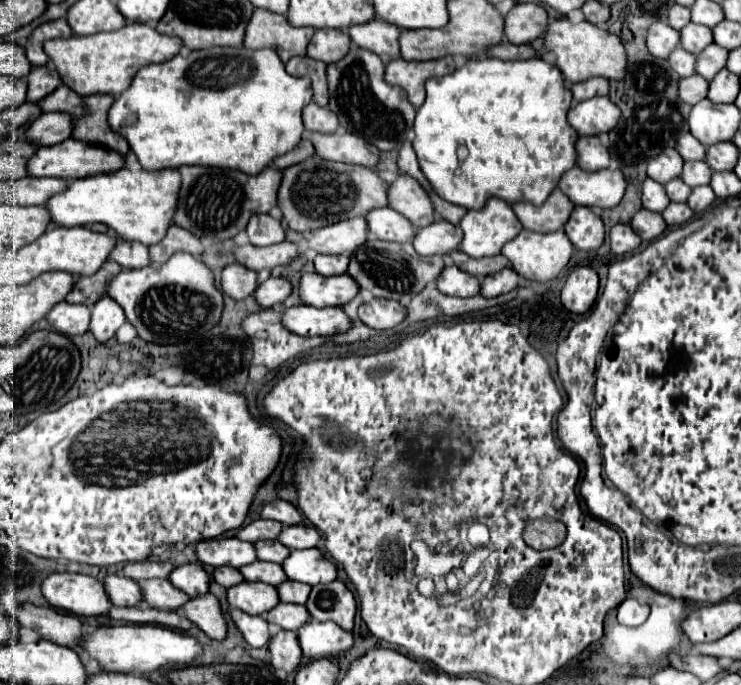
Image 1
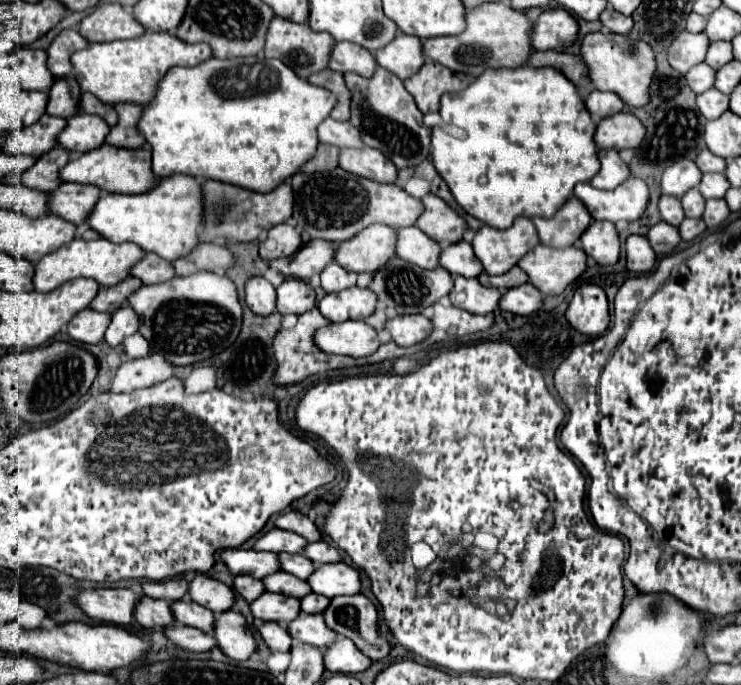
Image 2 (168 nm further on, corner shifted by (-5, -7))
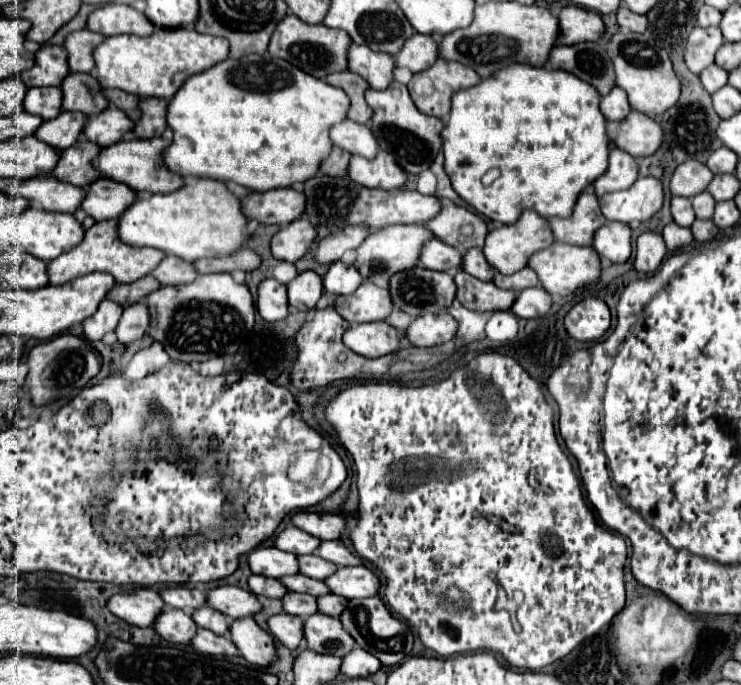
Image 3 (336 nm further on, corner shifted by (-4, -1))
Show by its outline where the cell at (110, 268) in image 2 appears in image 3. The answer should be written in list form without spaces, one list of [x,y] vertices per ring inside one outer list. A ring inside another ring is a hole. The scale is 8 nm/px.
[[[104,220],[96,222],[90,230],[86,230],[82,244],[78,244],[74,250],[64,252],[56,260],[48,262],[48,276],[50,284],[64,284],[90,272],[108,272],[116,278],[116,282],[134,282],[148,276],[164,256],[166,254],[162,250],[136,248],[120,242],[120,238],[116,238],[116,220]]]

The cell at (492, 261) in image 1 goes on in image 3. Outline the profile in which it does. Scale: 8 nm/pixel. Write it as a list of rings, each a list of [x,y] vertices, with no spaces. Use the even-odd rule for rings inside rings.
[[[524,268],[520,272],[516,272],[516,274],[510,274],[510,276],[496,274],[494,276],[494,284],[498,288],[510,288],[510,290],[520,292],[520,290],[524,290],[528,286],[538,286],[538,278],[536,278],[536,274],[534,274],[532,268]]]

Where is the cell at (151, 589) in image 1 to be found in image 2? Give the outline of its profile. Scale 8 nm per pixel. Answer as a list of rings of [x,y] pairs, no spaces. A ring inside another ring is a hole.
[[[175,600],[171,604],[171,612],[179,624],[201,628],[203,632],[213,630],[213,612],[195,604],[193,600]]]

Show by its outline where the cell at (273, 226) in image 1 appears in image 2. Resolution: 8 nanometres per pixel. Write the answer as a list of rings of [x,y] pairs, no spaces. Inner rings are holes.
[[[277,224],[267,232],[267,238],[259,244],[259,256],[263,260],[275,260],[281,256],[291,256],[301,246],[301,234],[295,232],[291,224]]]

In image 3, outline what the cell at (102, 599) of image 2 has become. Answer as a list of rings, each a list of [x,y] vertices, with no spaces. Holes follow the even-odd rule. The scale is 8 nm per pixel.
[[[148,588],[134,590],[132,594],[116,594],[108,600],[108,610],[112,614],[140,628],[152,626],[156,620],[156,614],[164,610],[164,606],[166,604],[160,598],[160,594]]]

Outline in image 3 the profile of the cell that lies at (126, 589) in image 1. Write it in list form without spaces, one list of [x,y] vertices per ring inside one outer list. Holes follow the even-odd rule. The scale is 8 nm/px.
[[[166,606],[164,612],[156,618],[154,630],[168,642],[190,644],[192,634],[196,634],[198,626],[190,614],[184,614],[182,610],[174,610],[174,608]]]

